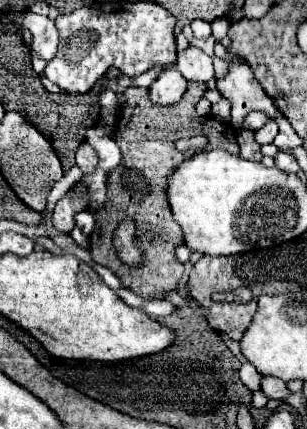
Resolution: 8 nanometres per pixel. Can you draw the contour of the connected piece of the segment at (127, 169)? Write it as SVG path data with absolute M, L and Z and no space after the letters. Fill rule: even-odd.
M189 83L183 101L169 107L159 107L149 101L149 89L143 87L129 87L123 95L127 99L125 107L121 109L117 127L113 131L113 139L121 149L121 165L109 173L109 201L99 209L93 211L95 229L89 235L91 241L91 255L95 263L109 267L123 283L123 287L131 289L139 297L159 295L163 291L175 289L183 275L183 263L175 257L175 245L183 241L181 227L173 221L173 213L169 211L165 187L167 177L173 169L191 157L191 153L181 153L175 149L175 141L181 137L191 135L205 135L209 139L206 149L223 147L229 153L239 153L239 145L235 141L235 131L231 125L225 125L209 115L199 117L195 113L195 105L205 93L205 83ZM133 217L137 223L137 247L145 253L145 259L139 267L127 267L119 261L117 251L113 247L113 231L121 219Z

